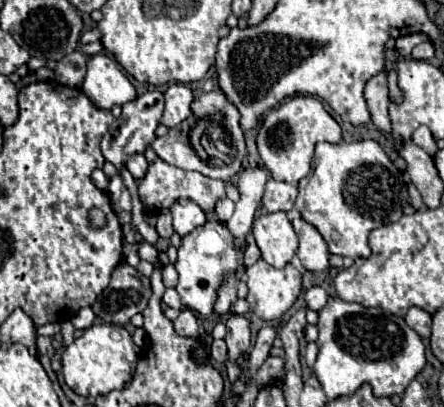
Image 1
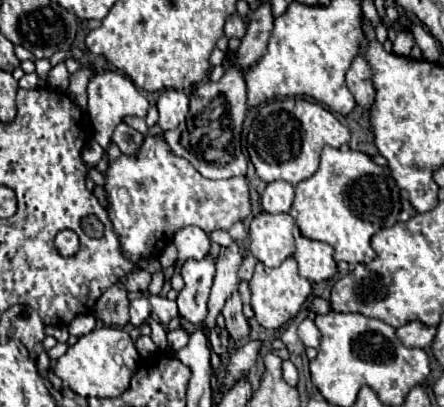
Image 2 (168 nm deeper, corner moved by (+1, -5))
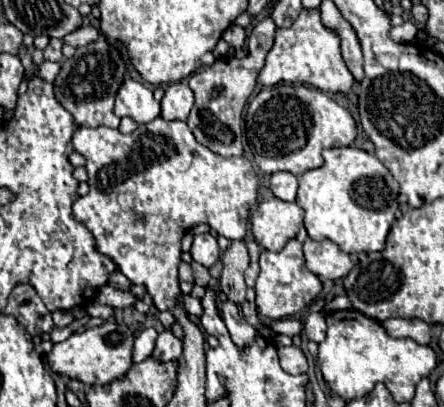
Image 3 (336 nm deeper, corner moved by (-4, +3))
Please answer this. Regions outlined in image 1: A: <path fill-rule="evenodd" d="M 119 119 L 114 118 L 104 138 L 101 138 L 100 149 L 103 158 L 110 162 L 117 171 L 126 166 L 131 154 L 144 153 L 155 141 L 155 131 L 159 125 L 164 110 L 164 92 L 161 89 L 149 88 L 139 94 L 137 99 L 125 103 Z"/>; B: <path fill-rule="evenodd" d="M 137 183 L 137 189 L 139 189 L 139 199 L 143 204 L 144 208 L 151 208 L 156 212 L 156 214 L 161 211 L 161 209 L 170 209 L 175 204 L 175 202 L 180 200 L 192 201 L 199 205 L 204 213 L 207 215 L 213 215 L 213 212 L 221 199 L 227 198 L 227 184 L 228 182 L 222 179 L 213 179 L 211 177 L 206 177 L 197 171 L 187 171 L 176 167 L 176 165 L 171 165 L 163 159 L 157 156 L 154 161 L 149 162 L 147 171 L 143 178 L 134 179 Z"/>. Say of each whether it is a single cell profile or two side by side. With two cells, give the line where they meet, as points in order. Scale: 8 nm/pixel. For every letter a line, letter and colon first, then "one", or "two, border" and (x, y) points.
A: one
B: one

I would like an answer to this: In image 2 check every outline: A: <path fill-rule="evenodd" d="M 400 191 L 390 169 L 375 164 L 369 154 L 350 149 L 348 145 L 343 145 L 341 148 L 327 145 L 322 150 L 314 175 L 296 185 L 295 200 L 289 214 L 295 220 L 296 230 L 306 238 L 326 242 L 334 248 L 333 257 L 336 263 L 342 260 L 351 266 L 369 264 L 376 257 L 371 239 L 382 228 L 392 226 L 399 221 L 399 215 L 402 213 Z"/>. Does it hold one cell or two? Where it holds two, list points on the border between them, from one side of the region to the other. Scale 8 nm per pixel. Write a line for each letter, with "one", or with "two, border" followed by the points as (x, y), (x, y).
A: one

